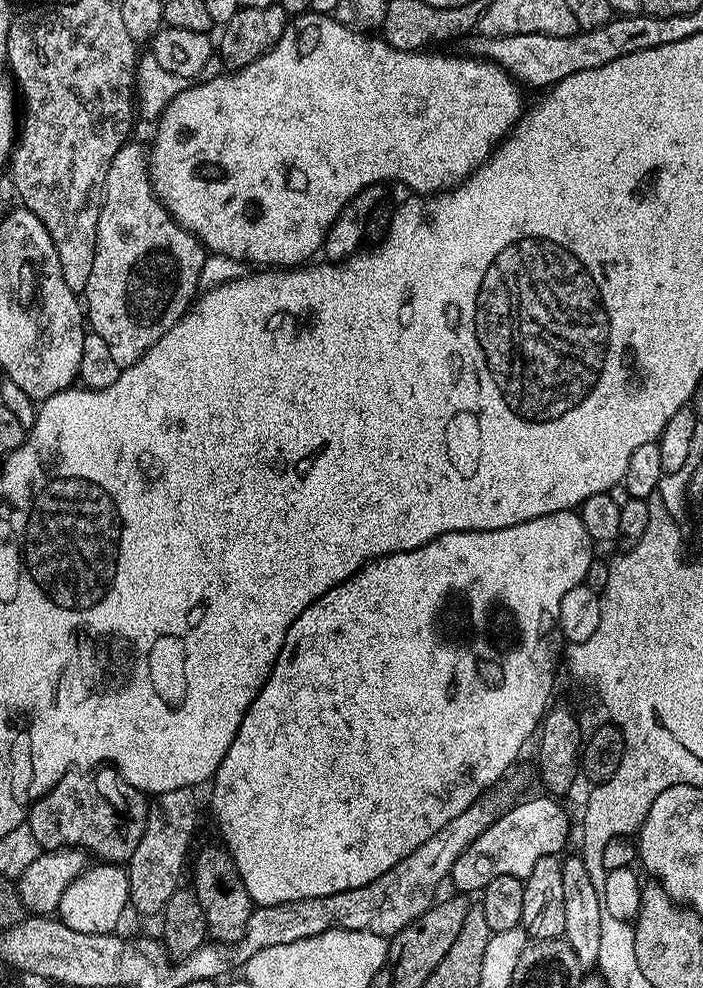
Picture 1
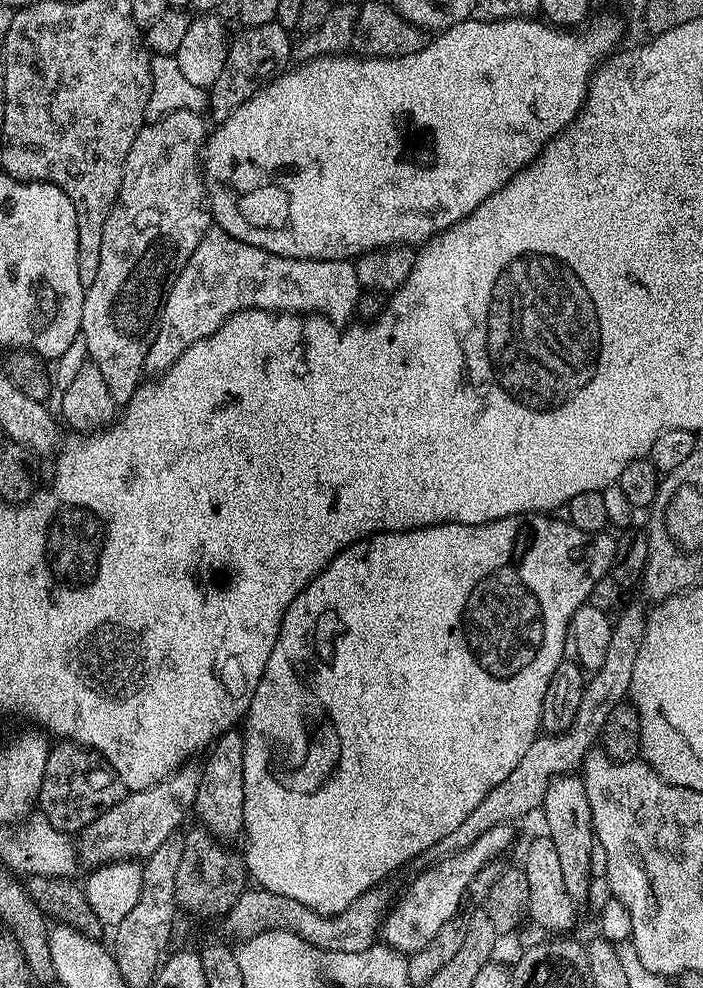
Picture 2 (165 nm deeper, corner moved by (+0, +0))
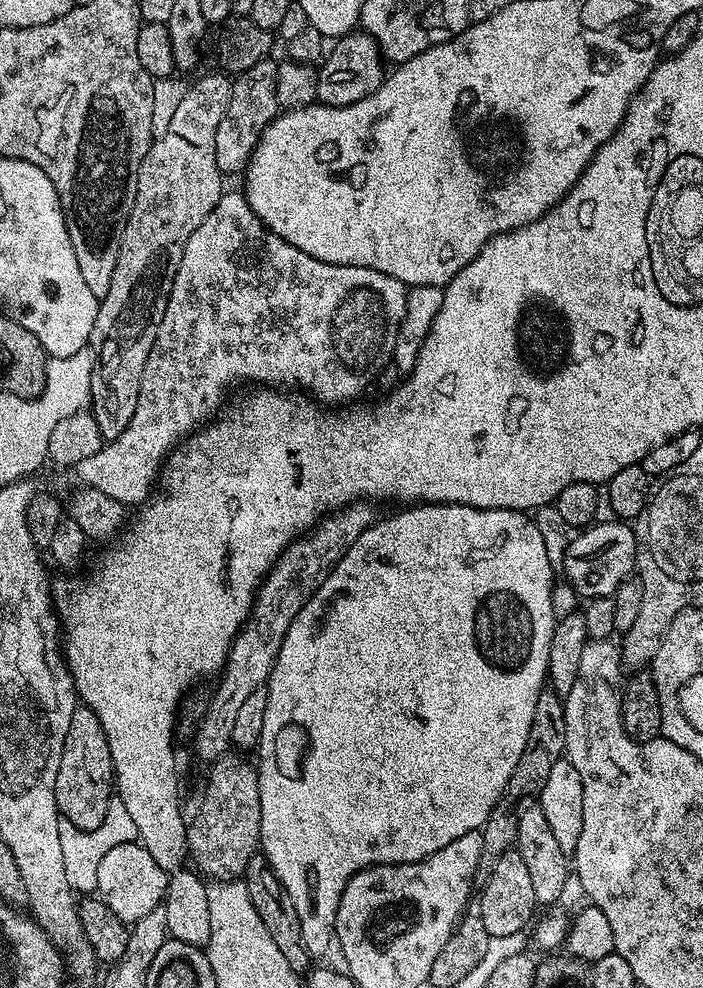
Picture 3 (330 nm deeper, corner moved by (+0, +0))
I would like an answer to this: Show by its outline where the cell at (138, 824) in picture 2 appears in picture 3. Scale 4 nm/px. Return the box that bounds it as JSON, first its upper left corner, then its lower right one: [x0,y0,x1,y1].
[192,502,378,762]

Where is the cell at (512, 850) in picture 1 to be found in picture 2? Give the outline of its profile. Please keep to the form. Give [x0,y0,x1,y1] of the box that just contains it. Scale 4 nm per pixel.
[382,824,512,954]

